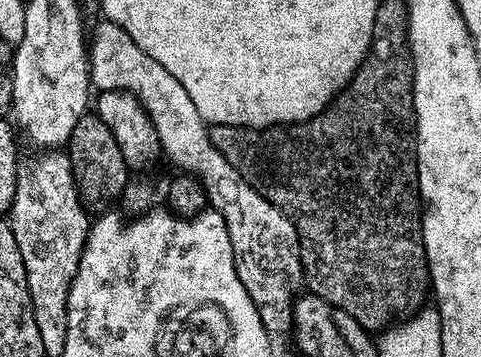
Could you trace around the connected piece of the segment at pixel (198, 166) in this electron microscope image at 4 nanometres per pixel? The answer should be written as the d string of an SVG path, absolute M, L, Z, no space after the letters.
M107 20L100 22L92 32L88 48L91 85L99 91L123 89L141 102L156 128L163 155L178 167L175 169L201 181L209 205L224 218L228 238L232 238L236 274L240 274L240 282L244 282L244 290L248 290L267 332L289 333L294 323L296 301L304 288L304 253L296 226L216 150L209 127L193 105L188 90L184 90L156 58L144 53L122 27Z

